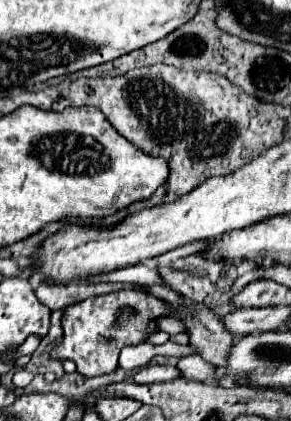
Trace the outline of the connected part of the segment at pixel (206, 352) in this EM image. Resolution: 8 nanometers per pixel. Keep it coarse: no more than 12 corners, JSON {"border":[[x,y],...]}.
{"border":[[193,304],[183,320],[203,360],[225,368],[231,332],[213,310]]}

